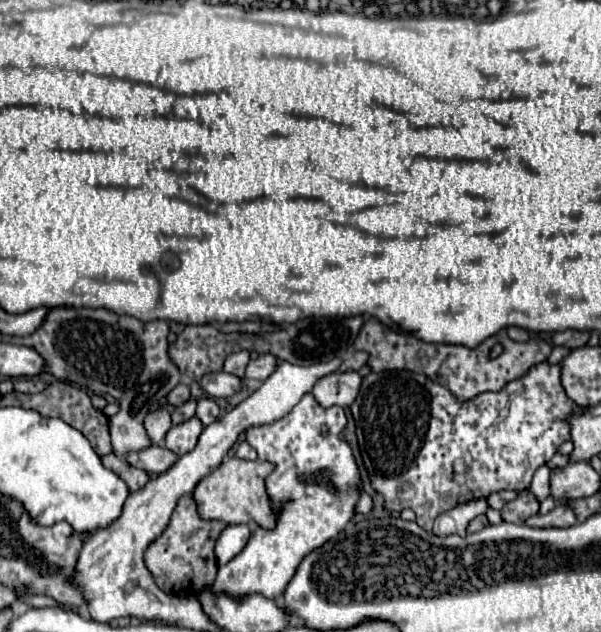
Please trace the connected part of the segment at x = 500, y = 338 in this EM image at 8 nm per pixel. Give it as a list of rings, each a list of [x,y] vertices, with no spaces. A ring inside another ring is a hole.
[[[367,318],[355,344],[355,350],[365,350],[369,354],[367,366],[371,372],[383,372],[383,370],[411,370],[429,376],[433,382],[445,386],[451,390],[451,394],[459,402],[473,400],[475,396],[483,392],[501,392],[509,382],[523,378],[533,366],[547,360],[551,354],[551,344],[547,344],[541,338],[531,338],[525,344],[513,342],[505,330],[499,334],[487,338],[477,348],[465,348],[465,346],[451,346],[451,344],[427,344],[413,334],[405,332],[393,332],[385,328],[379,320]],[[495,342],[503,342],[503,354],[495,360],[489,358],[489,350],[495,346]]]

